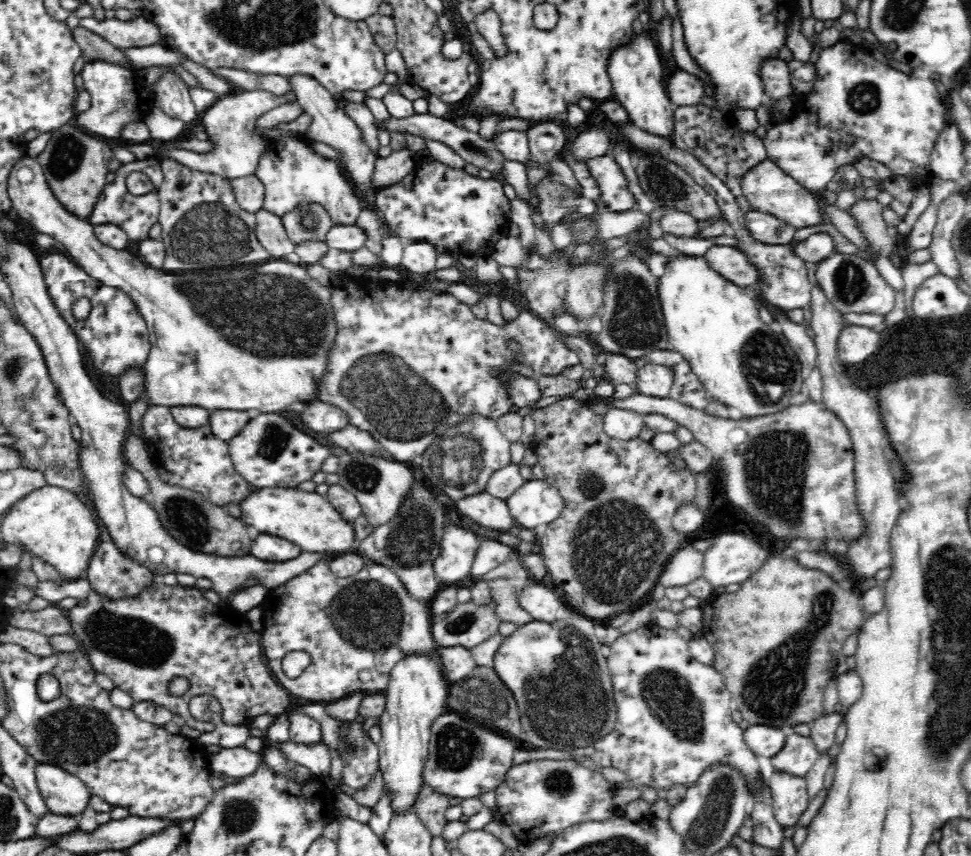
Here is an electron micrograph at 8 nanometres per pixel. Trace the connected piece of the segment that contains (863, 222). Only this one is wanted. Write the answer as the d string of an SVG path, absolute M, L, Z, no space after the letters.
M863 199L847 210L847 213L855 218L871 252L884 253L887 257L899 239L888 235L888 227L882 217L882 208L876 199L872 201Z

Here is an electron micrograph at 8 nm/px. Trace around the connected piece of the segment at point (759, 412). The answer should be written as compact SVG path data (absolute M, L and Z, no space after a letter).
M679 254L668 257L667 261L664 276L660 276L657 287L669 348L685 358L709 398L736 410L742 417L756 418L782 412L790 404L790 398L802 390L804 382L798 358L784 333L774 333L758 315L759 301L740 292L737 284L714 271L703 256Z

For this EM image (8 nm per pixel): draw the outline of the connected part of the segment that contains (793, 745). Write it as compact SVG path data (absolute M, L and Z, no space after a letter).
M791 732L783 744L782 750L772 757L774 771L806 777L814 764L819 760L820 754L811 737Z

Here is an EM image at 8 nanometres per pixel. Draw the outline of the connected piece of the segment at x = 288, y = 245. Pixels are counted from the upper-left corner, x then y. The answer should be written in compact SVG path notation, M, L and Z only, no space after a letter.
M266 210L254 213L256 236L273 260L285 260L286 254L295 252L295 244L289 239L282 219Z

